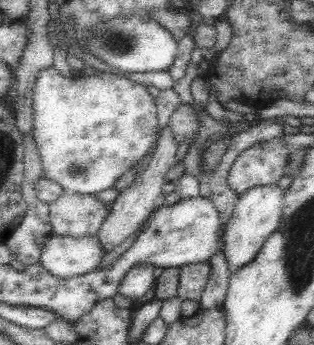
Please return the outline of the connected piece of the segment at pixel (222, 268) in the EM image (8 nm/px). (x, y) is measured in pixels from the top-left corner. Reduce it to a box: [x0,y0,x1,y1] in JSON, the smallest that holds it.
[198,250,231,310]

